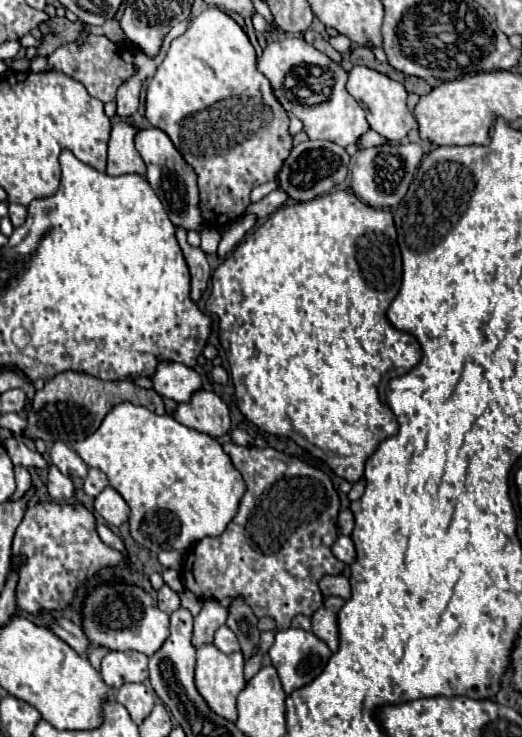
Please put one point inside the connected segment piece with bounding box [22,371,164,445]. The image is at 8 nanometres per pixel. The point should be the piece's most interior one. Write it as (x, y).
(71, 406)

